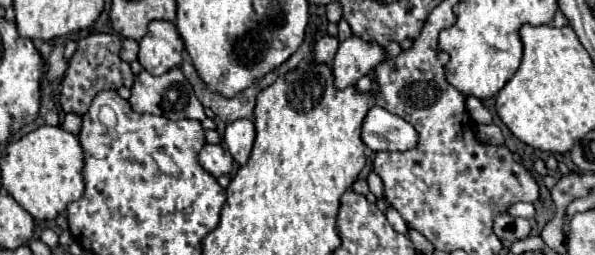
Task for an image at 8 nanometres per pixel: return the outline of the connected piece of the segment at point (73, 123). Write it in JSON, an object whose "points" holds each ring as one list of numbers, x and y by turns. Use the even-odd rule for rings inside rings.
{"points":[[68,113,68,115,64,117,64,121,62,121,62,129,68,131,68,133,74,133,74,135,78,135,80,125,82,125,82,117,78,117,78,115,74,115,74,113]]}

